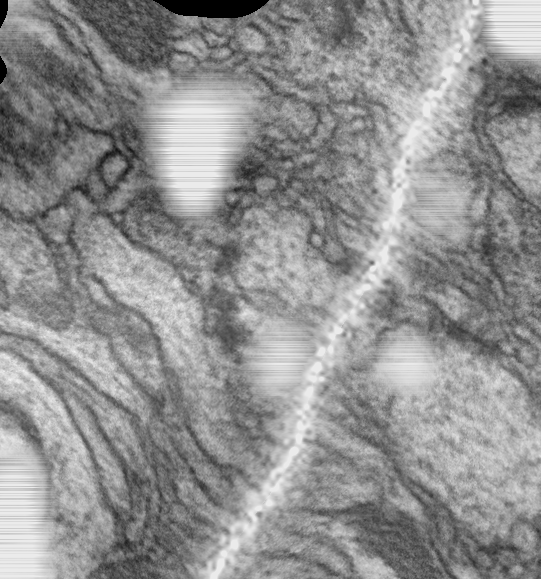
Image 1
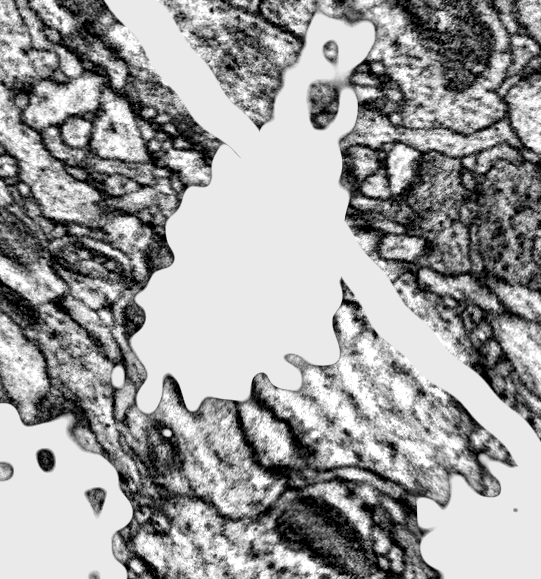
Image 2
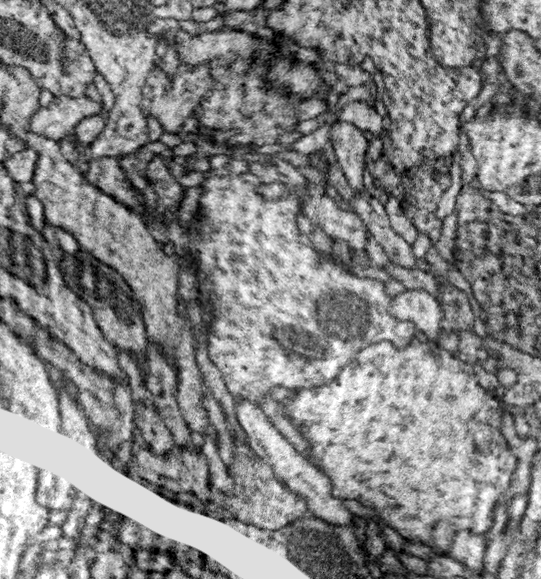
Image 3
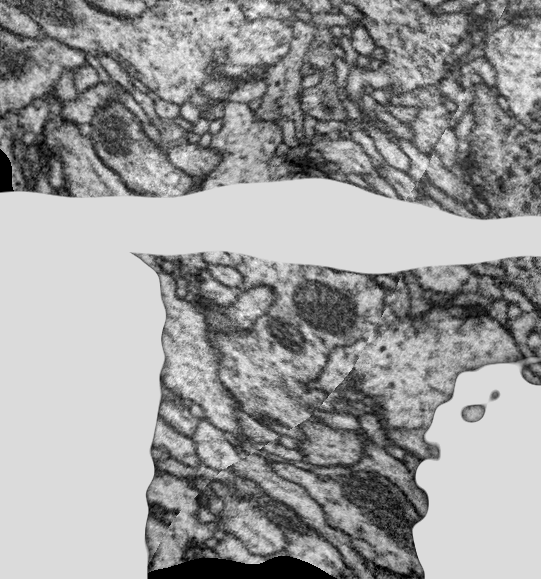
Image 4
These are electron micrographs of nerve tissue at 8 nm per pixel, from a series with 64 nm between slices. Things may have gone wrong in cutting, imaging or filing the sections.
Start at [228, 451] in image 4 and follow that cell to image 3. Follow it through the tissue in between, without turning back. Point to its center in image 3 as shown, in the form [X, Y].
[219, 479]

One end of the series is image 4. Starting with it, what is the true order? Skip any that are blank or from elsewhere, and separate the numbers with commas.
4, 1, 3, 2

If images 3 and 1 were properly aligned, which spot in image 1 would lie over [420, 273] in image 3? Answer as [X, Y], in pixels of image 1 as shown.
[447, 262]

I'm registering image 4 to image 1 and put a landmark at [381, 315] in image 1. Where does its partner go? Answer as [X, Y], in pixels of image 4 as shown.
[333, 332]

